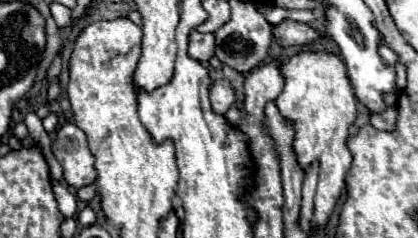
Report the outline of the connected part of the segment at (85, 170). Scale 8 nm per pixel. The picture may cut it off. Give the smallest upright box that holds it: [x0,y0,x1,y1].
[53,122,95,188]

